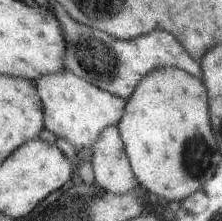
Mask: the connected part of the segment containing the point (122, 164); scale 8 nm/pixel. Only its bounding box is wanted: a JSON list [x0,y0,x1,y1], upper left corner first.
[92,126,144,195]

